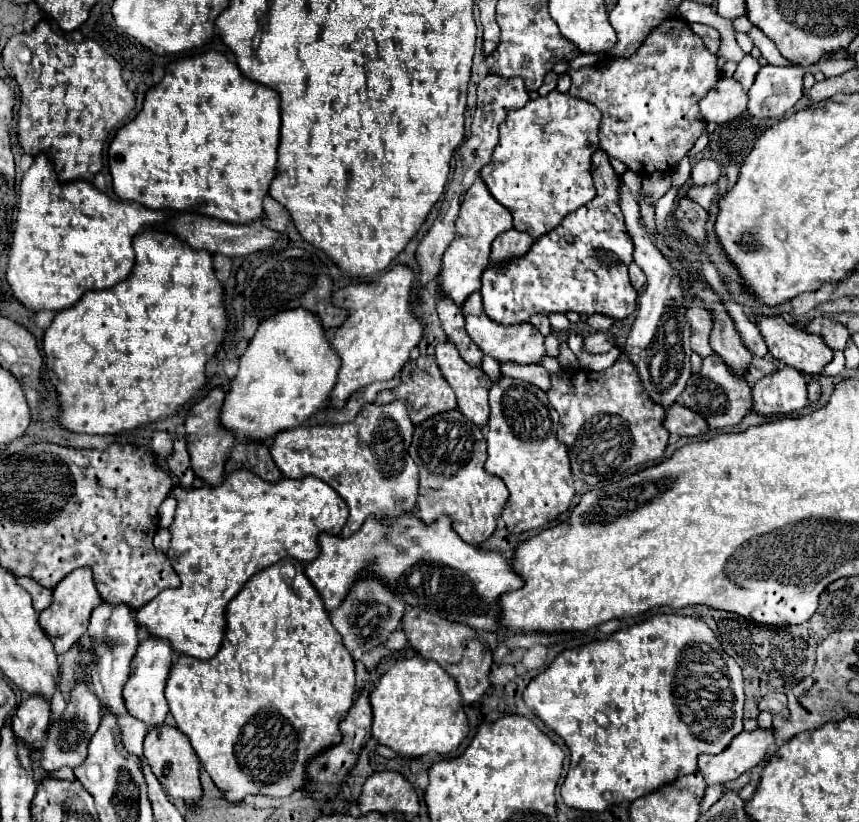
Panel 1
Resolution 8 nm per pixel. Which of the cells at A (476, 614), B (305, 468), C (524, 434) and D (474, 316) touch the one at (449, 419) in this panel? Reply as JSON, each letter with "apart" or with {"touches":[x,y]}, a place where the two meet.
{"A":{"touches":[451,527]},"B":{"touches":[417,469]},"C":{"touches":[495,475]},"D":"apart"}

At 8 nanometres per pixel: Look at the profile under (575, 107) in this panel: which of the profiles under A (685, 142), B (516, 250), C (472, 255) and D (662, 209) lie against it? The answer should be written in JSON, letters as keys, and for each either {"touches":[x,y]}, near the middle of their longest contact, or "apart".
{"A":{"touches":[597,110]},"B":{"touches":[524,231]},"C":{"touches":[496,200]},"D":"apart"}

